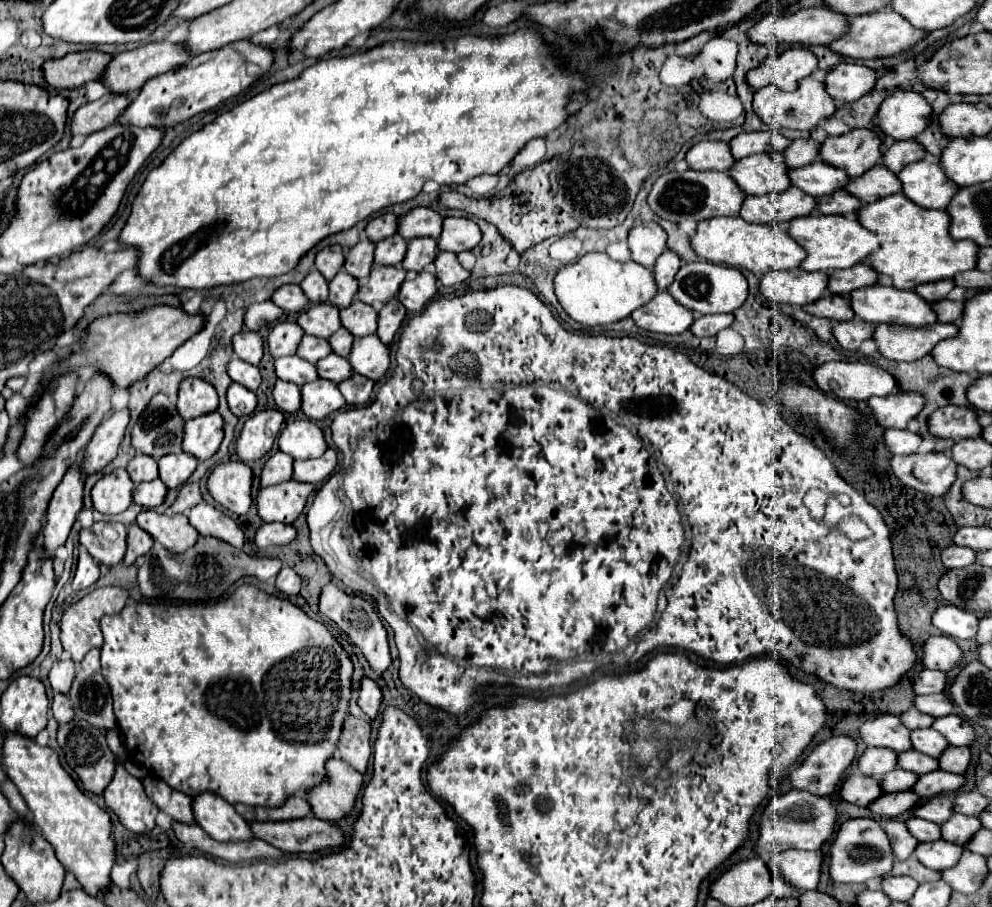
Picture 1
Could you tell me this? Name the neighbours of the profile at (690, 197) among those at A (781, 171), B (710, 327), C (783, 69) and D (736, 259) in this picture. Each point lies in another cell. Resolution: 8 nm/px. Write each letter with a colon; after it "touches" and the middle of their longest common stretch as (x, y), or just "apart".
A: touches (737, 183)
B: apart
C: apart
D: touches (718, 216)

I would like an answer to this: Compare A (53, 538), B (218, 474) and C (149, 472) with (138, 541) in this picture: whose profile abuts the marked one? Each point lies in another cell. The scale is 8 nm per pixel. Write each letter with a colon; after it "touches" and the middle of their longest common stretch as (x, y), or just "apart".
A: apart
B: apart
C: apart

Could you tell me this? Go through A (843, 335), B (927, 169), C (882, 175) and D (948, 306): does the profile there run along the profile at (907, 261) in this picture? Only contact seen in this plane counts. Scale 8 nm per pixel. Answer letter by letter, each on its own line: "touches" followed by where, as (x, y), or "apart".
A: apart
B: touches (920, 206)
C: touches (883, 197)
D: apart

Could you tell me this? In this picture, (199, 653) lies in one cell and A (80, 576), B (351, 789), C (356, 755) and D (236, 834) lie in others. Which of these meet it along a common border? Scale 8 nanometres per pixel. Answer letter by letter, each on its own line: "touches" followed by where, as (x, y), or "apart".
A: apart
B: touches (325, 774)
C: touches (341, 733)
D: touches (215, 795)

